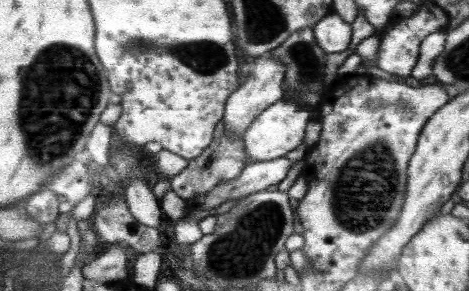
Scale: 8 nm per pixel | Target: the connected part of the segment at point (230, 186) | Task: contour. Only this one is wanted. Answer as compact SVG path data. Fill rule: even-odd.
M287 156L263 162L248 163L236 180L225 181L217 185L205 196L198 196L198 204L203 212L219 208L230 199L242 199L266 189L269 185L279 184L292 166Z

